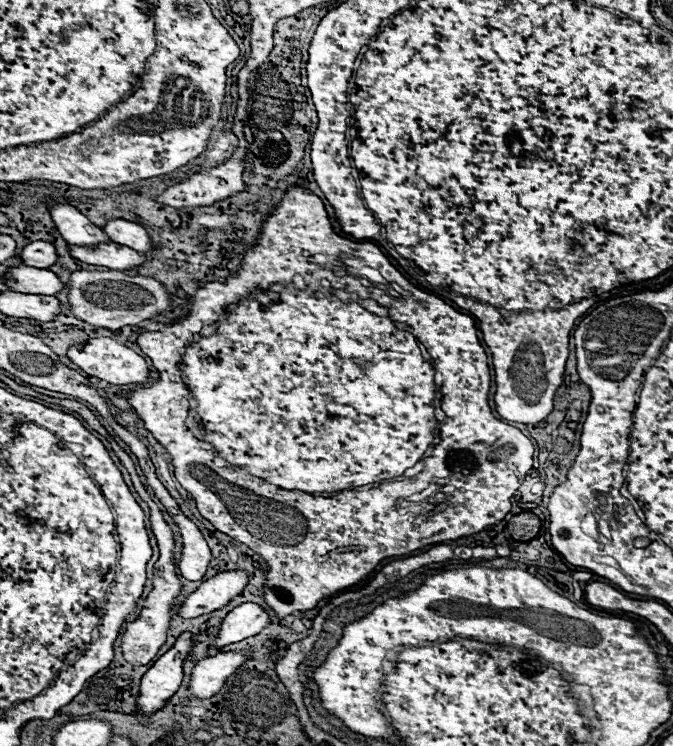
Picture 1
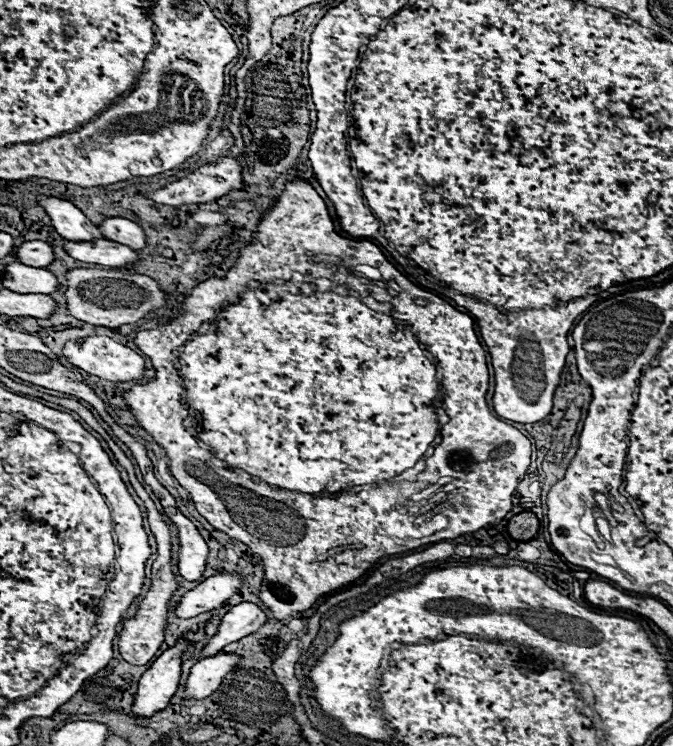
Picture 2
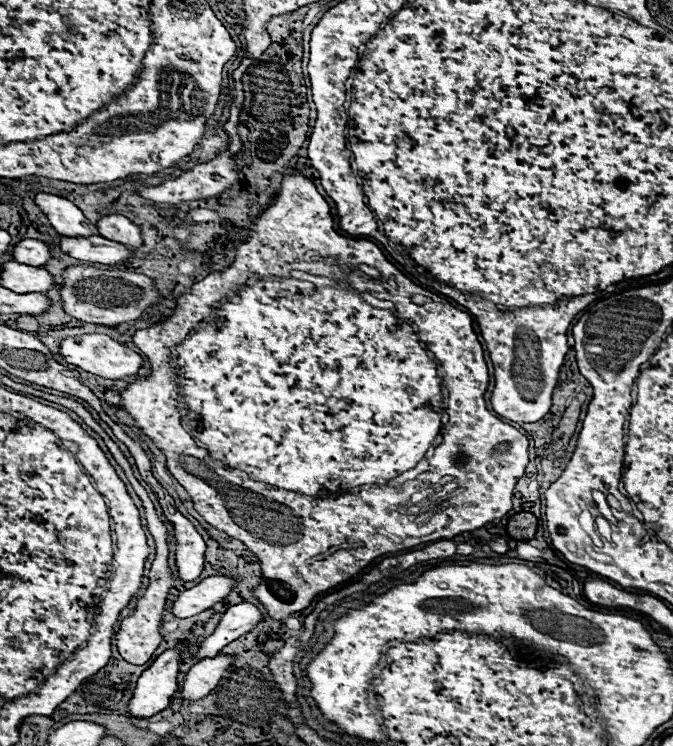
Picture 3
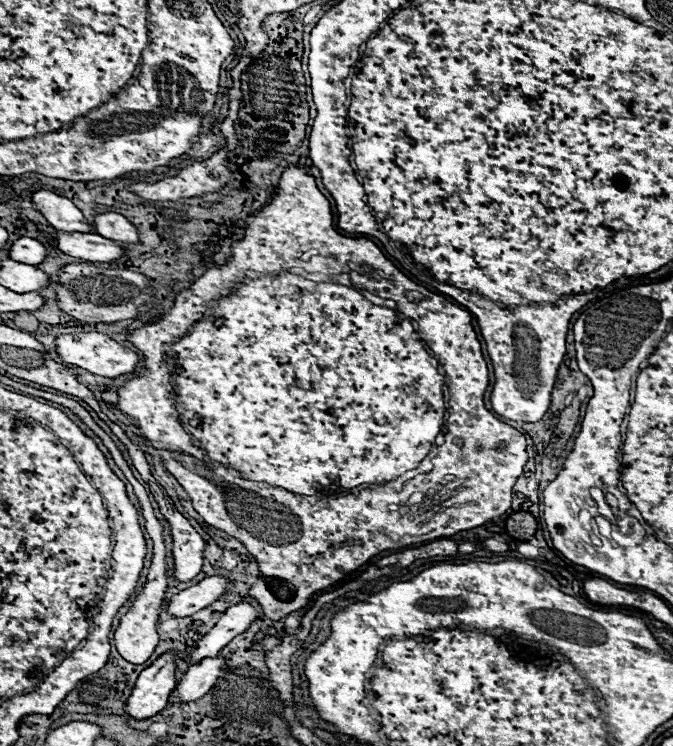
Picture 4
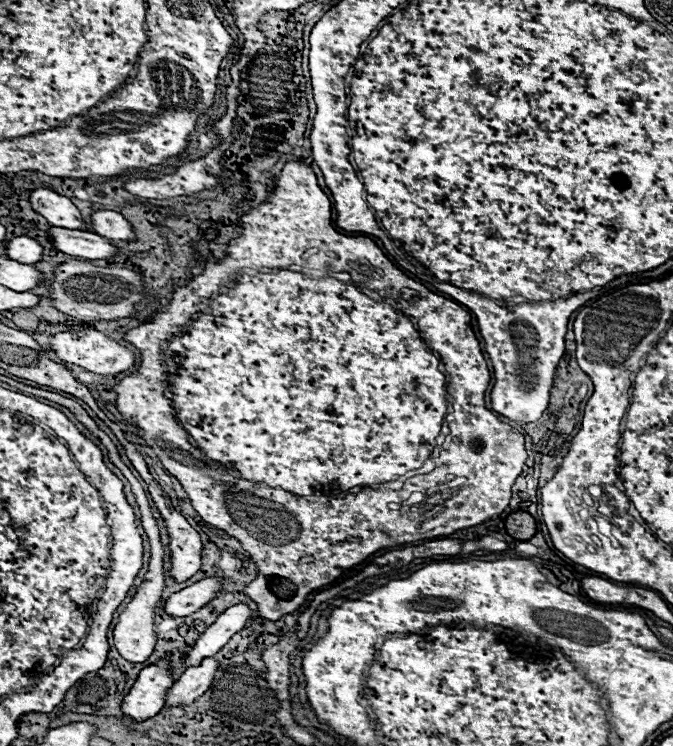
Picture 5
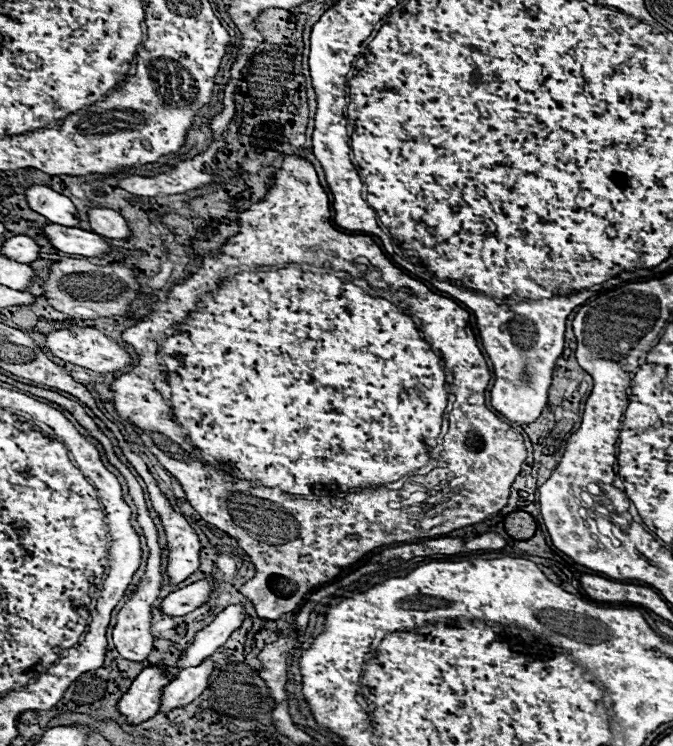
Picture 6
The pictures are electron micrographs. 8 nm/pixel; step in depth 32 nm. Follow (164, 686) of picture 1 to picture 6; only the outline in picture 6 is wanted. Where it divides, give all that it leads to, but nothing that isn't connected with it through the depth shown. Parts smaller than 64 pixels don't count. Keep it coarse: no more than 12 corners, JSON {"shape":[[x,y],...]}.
{"shape":[[160,666],[144,668],[118,700],[128,724],[158,712],[170,678]]}

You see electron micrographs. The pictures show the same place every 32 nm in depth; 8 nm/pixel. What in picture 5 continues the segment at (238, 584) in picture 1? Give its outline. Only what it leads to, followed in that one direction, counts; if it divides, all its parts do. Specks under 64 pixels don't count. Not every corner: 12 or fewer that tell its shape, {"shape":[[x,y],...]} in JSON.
{"shape":[[204,578],[164,602],[170,616],[188,616],[206,606],[222,580]]}

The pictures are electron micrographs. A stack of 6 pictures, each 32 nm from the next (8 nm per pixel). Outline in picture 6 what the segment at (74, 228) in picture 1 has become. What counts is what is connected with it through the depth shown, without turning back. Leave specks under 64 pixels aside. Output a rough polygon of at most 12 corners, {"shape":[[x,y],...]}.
{"shape":[[34,184],[26,188],[28,206],[48,222],[78,226],[70,198]]}

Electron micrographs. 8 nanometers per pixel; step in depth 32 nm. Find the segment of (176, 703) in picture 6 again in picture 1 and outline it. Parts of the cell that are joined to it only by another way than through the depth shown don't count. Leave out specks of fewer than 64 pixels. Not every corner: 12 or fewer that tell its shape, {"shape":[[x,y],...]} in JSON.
{"shape":[[218,652],[192,670],[188,694],[214,696],[244,664],[240,652]]}

